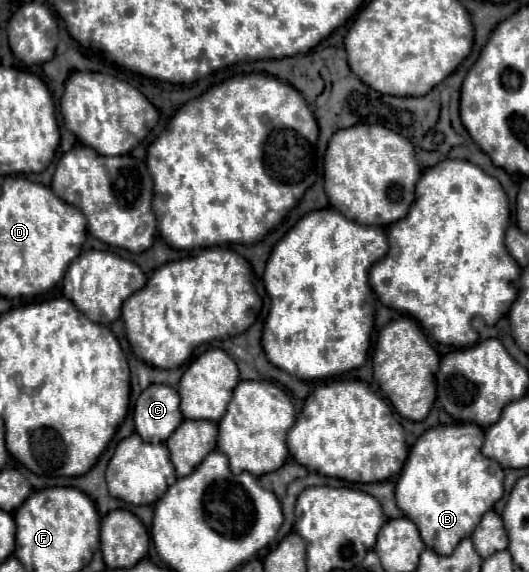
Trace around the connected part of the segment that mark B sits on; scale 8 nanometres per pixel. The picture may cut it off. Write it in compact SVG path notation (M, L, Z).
M453 423L431 427L415 441L399 473L395 485L397 507L405 513L407 519L411 519L417 525L425 545L429 549L437 549L437 553L453 553L457 541L461 541L461 537L469 537L479 525L483 513L489 511L503 495L503 469L497 461L481 453L483 435L483 427L479 427L477 423Z

